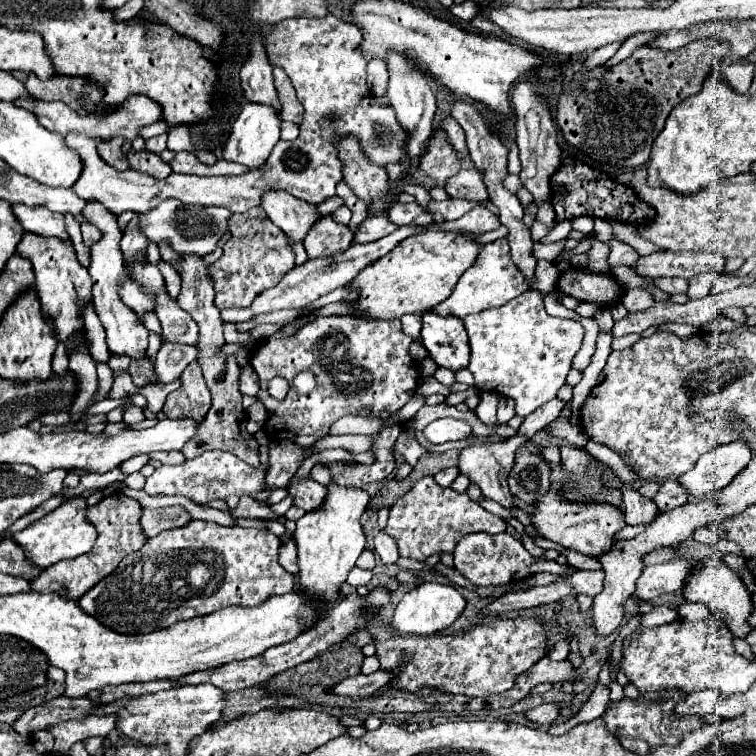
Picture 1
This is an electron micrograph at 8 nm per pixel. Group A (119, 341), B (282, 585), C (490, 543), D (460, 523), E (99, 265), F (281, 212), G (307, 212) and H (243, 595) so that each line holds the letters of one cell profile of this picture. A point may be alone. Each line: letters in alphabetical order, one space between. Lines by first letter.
A E
B H
C
D
F G

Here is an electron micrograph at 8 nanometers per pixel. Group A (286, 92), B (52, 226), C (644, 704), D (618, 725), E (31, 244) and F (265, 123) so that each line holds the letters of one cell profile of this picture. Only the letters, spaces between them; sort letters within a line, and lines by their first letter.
A
B
C D
E
F

